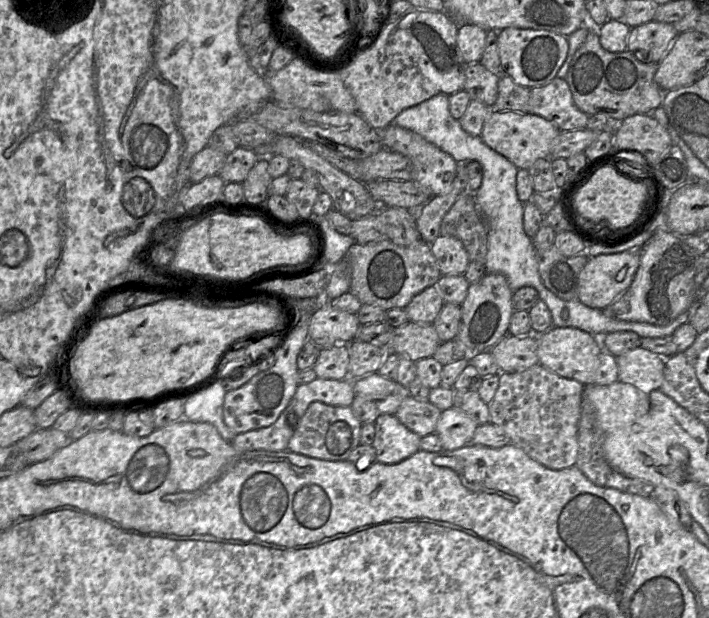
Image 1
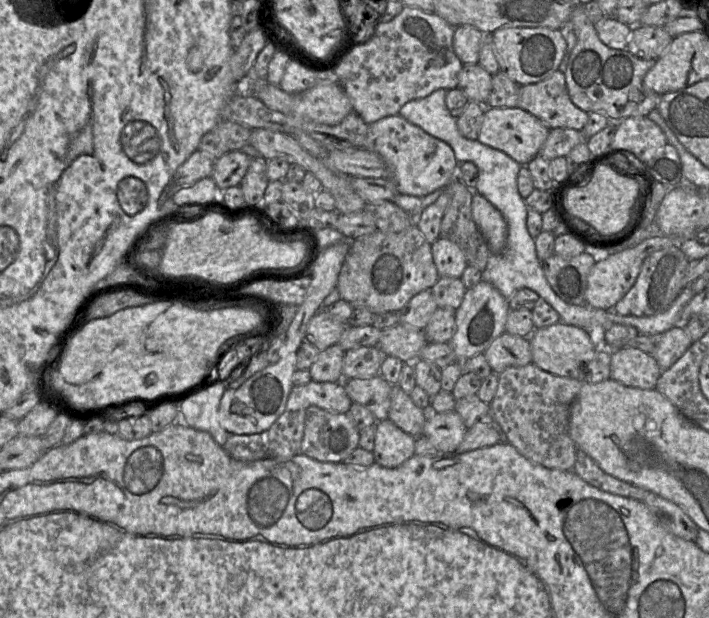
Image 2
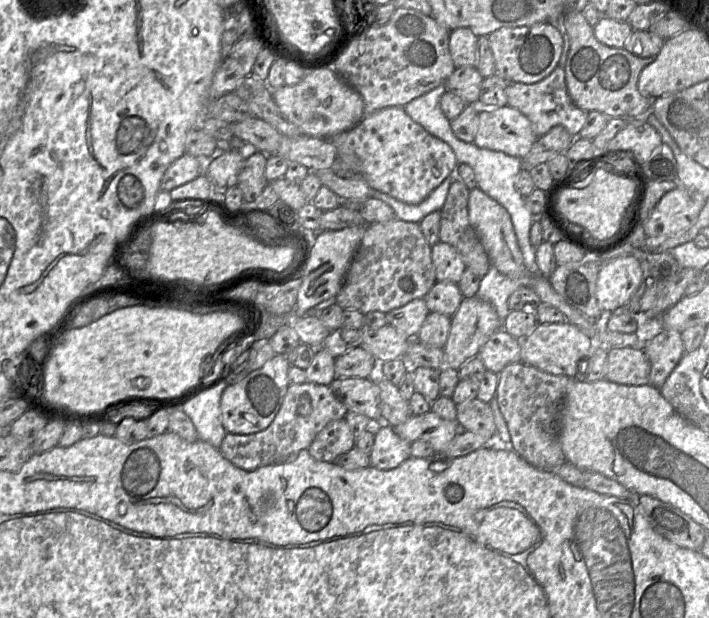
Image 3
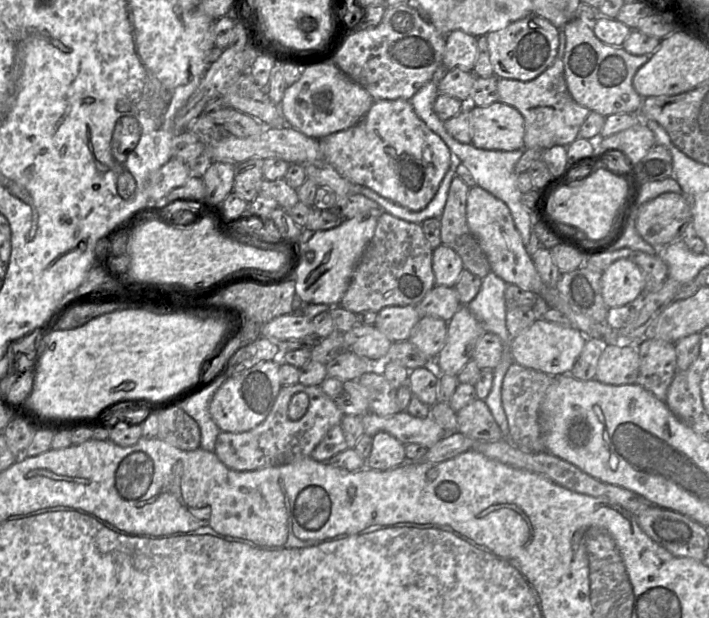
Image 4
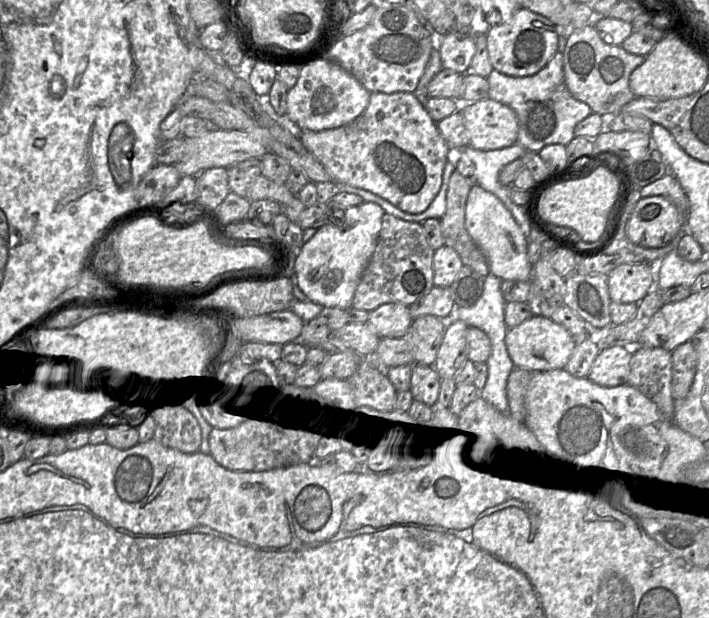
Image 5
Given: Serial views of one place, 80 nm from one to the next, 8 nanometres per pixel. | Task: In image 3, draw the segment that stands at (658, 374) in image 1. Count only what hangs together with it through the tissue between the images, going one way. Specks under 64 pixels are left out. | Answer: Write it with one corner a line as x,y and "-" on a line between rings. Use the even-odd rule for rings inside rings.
640,347
612,348
608,351
605,379
620,385
648,385
651,365

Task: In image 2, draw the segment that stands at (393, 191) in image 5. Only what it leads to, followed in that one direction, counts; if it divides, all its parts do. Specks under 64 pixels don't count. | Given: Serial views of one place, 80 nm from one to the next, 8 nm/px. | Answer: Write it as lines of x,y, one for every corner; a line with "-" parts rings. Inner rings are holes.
398,114
369,124
366,149
374,151
384,160
389,178
400,194
423,197
444,189
457,176
459,163
452,148

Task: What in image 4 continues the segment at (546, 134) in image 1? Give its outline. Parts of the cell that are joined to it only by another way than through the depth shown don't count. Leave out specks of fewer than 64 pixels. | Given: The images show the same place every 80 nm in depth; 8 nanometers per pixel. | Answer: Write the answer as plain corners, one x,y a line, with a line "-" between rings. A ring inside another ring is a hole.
495,102
486,107
468,105
472,144
480,149
524,149
525,121
514,107

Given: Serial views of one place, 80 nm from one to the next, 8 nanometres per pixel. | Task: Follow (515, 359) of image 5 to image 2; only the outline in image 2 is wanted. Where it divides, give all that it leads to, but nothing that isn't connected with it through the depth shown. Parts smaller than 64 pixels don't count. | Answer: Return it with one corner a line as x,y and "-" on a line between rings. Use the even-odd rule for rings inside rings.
561,321
545,328
535,329
528,338
532,352
532,363
543,371
558,377
584,380
586,366
596,355
595,347
584,329
564,324

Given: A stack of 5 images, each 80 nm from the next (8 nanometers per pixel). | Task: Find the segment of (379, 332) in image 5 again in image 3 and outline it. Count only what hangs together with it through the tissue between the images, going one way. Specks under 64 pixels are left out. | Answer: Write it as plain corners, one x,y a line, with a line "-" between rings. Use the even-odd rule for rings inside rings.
418,298
386,313
386,319
399,333
414,339
429,313
425,299

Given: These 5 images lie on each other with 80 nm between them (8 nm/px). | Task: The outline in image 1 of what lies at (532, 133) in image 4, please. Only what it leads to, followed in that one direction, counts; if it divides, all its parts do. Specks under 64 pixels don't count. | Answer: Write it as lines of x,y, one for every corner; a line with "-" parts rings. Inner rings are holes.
558,77
545,86
530,89
527,113
541,116
559,131
584,129
589,118
575,105
566,80

